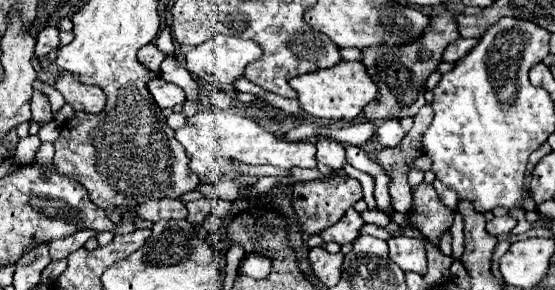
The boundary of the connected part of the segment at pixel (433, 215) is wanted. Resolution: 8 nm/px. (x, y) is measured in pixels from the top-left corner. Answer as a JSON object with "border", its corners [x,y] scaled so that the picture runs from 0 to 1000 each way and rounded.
{"border":[[[757,634],[746,655],[746,724],[739,772],[764,800],[764,814],[789,841],[789,814],[814,779],[814,731],[789,690],[775,634]]]}

